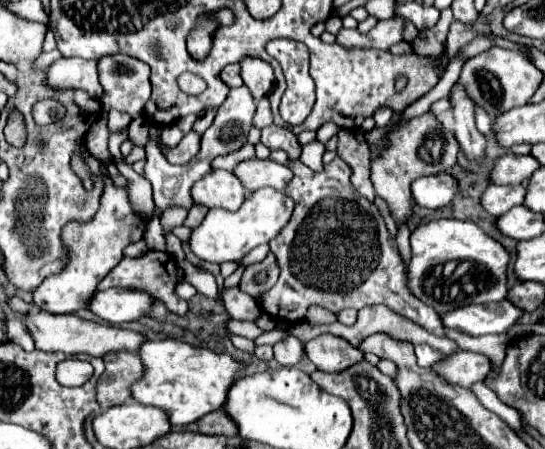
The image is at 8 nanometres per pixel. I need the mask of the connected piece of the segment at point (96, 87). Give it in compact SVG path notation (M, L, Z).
M59 58L49 68L49 82L51 86L59 86L59 88L87 90L93 98L99 98L103 94L97 60Z

